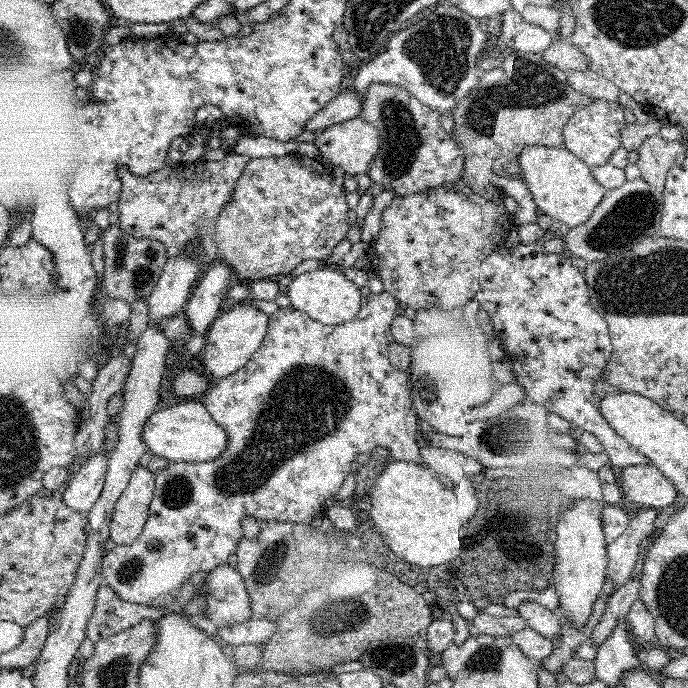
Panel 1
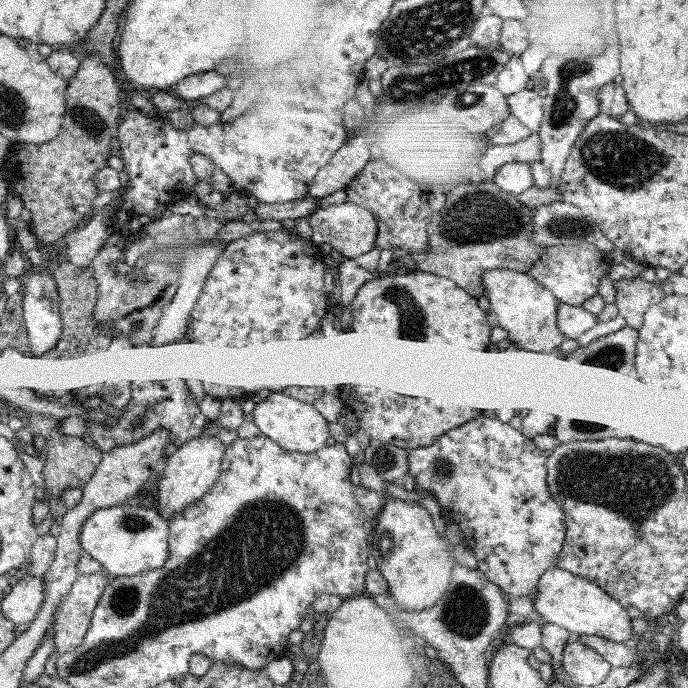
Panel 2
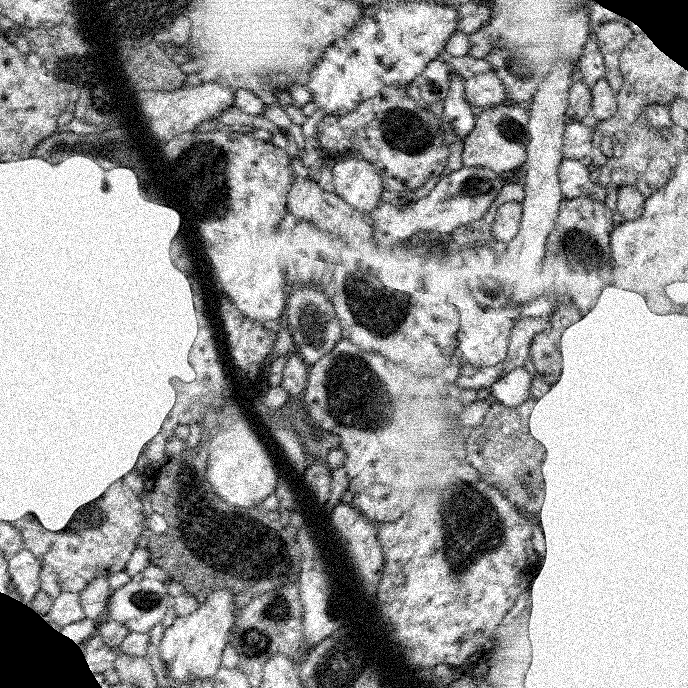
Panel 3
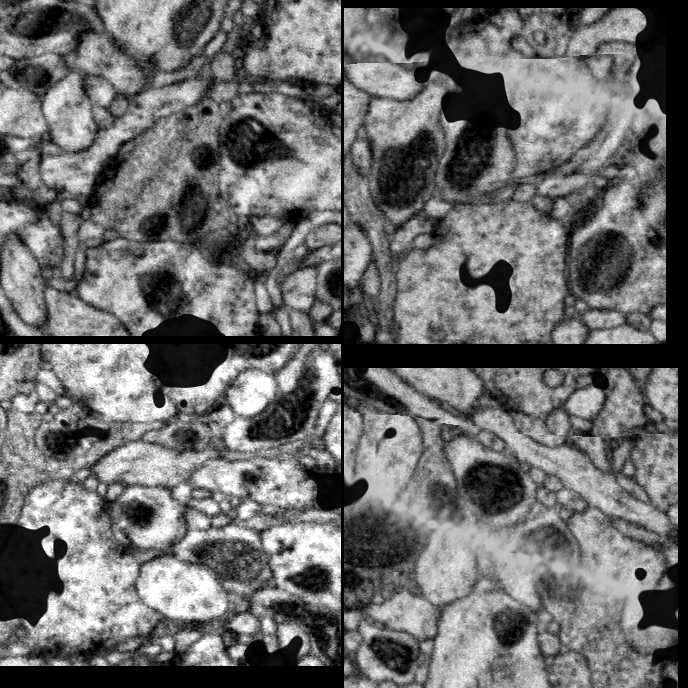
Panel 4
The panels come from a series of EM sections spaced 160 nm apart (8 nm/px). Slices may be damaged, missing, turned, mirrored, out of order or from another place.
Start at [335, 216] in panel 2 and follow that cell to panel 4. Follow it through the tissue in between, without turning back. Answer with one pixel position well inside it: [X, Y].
[253, 388]

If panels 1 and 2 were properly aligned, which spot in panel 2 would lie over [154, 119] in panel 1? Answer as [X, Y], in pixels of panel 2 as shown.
[160, 197]

